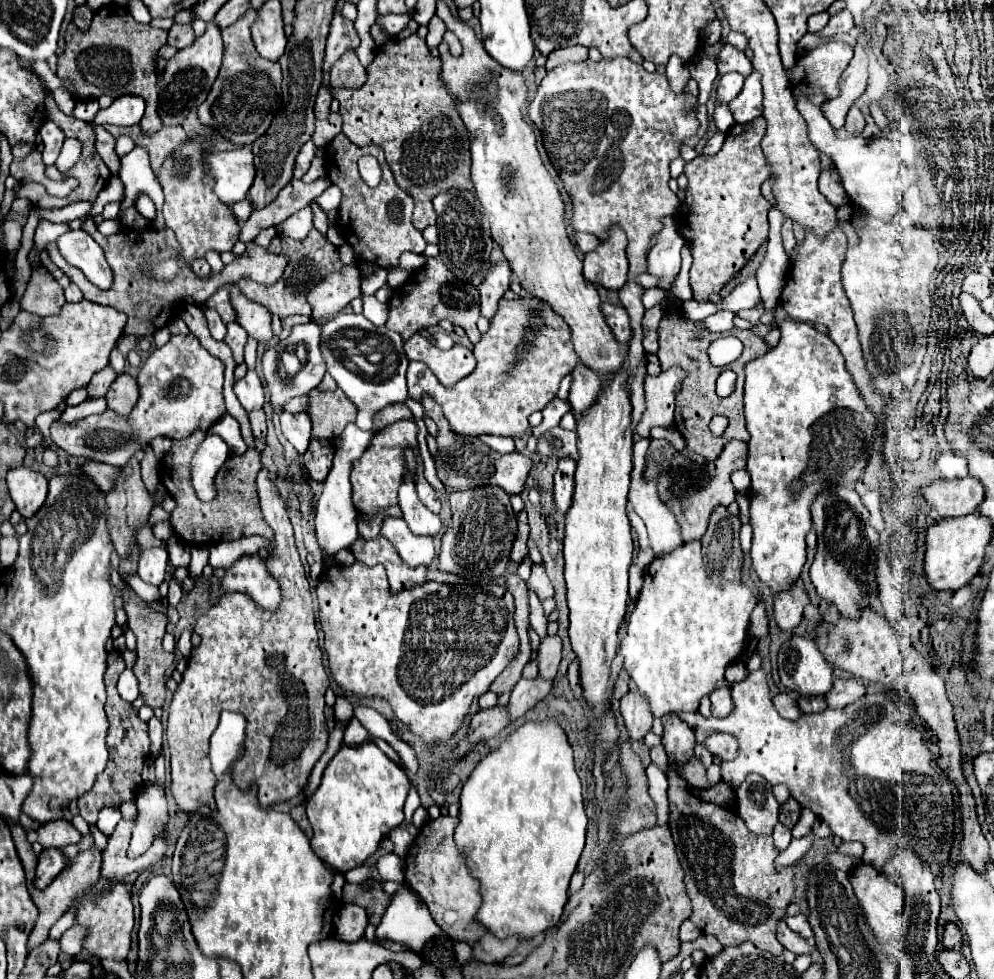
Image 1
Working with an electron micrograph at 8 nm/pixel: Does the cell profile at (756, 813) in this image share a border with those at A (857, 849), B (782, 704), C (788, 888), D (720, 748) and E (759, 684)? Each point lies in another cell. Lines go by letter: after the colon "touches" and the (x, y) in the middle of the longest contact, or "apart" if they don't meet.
A: apart
B: apart
C: touches (748, 827)
D: apart
E: touches (755, 773)

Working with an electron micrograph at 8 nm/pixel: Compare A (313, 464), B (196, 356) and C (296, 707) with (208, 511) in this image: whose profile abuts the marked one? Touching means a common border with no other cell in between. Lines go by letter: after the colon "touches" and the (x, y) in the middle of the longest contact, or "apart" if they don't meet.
A: apart
B: touches (189, 435)
C: touches (260, 507)

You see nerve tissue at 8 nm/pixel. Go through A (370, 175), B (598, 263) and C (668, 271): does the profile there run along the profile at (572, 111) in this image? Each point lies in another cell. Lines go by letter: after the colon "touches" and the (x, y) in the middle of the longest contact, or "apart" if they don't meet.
A: apart
B: touches (625, 251)
C: touches (650, 247)

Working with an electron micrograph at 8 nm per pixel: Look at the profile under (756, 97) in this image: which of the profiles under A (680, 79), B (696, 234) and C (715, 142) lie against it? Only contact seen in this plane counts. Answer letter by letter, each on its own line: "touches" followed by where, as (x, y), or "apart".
A: apart
B: touches (749, 121)
C: apart

